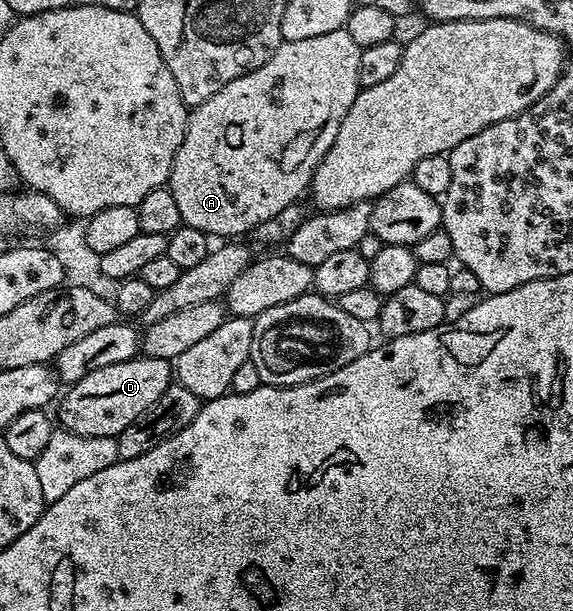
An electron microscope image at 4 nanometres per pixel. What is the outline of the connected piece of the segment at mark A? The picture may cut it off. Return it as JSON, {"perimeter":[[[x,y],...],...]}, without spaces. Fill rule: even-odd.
{"perimeter":[[[347,28],[329,31],[326,35],[314,35],[314,39],[281,40],[274,55],[270,55],[270,59],[266,59],[262,67],[238,79],[230,79],[230,83],[222,87],[222,91],[214,91],[214,95],[210,95],[206,103],[195,106],[188,114],[188,126],[182,143],[174,155],[174,163],[167,183],[167,188],[171,189],[178,203],[181,222],[213,238],[220,237],[216,239],[236,239],[244,235],[240,233],[251,234],[258,227],[258,223],[266,223],[266,219],[278,215],[278,211],[286,211],[286,207],[297,204],[303,198],[300,196],[303,193],[305,196],[309,192],[318,163],[324,158],[326,151],[330,151],[330,143],[334,143],[334,135],[338,135],[338,127],[342,127],[342,119],[346,119],[346,111],[350,111],[350,103],[354,103],[354,99],[360,94],[362,88],[358,79],[360,51],[360,45],[354,43],[354,39],[350,39]]]}

